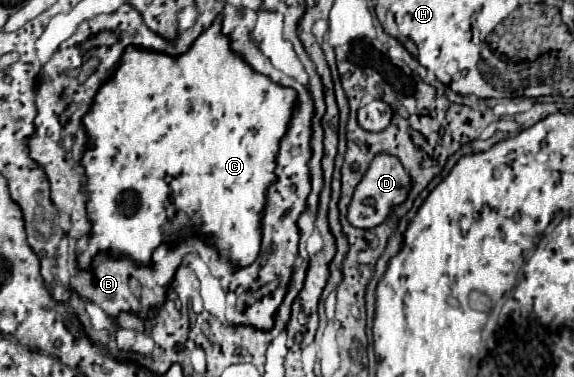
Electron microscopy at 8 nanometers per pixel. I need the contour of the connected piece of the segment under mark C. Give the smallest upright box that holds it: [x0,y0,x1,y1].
[78,18,296,268]

